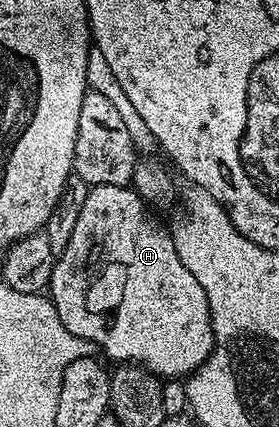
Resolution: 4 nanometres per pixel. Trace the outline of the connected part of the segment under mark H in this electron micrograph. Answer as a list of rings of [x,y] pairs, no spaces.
[[[128,186],[91,187],[86,196],[86,204],[82,208],[82,213],[78,215],[78,225],[75,226],[74,233],[70,235],[70,244],[66,244],[66,248],[59,251],[56,263],[52,265],[52,279],[48,281],[47,293],[65,328],[74,336],[95,344],[102,354],[104,350],[105,359],[113,358],[113,363],[116,364],[139,364],[149,374],[155,374],[161,380],[184,380],[195,374],[201,364],[212,355],[212,347],[216,345],[212,331],[212,317],[206,300],[206,292],[202,292],[202,284],[198,284],[198,280],[194,280],[194,276],[190,276],[190,268],[186,268],[186,264],[182,264],[182,260],[174,248],[174,240],[169,227],[164,227],[151,212],[153,213],[149,203]]]

